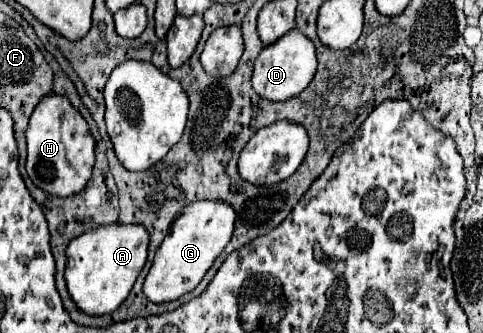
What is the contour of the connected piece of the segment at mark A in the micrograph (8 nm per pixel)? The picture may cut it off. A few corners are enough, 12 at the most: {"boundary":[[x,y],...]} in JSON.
{"boundary":[[141,224],[87,230],[67,246],[81,312],[115,312],[147,262]]}

